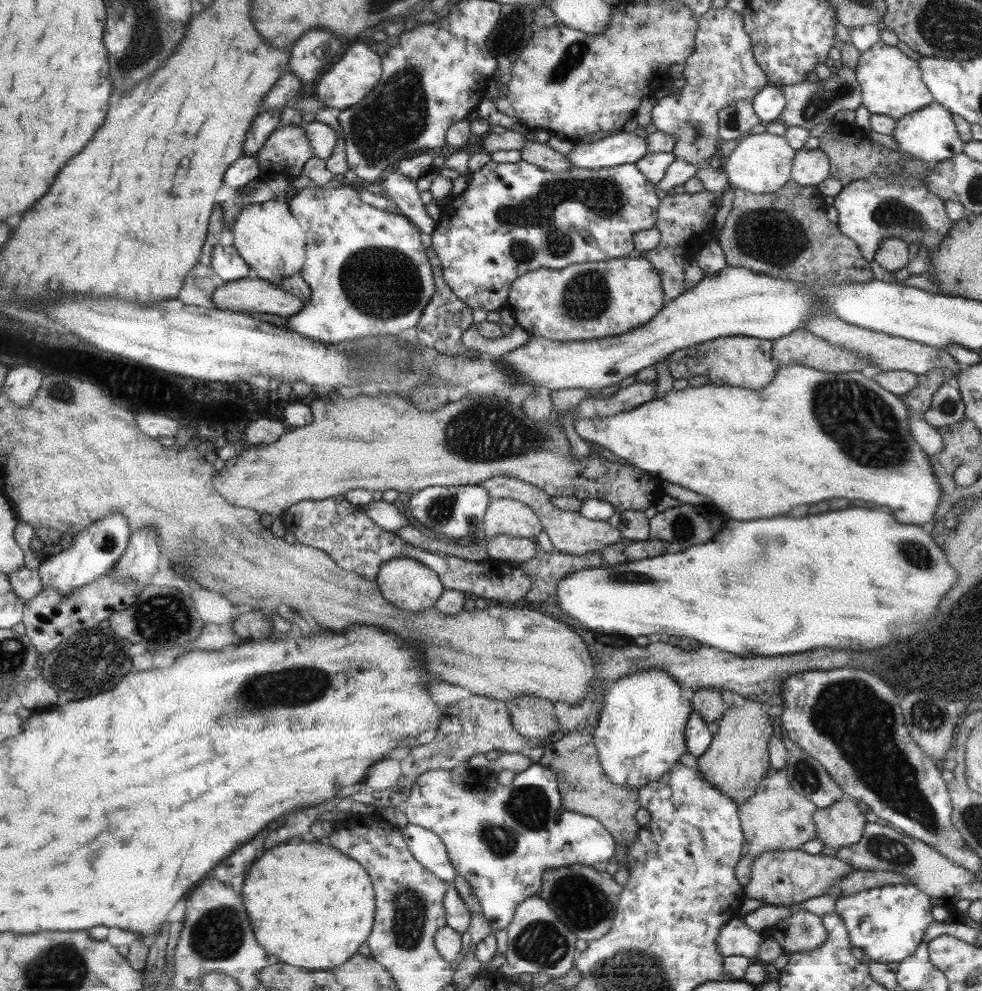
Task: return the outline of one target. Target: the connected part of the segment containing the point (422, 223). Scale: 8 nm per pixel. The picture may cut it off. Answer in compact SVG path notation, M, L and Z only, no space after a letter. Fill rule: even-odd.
M394 171L387 175L387 181L382 187L386 190L387 197L395 204L399 214L407 216L425 234L434 231L436 222L425 213L424 204L420 201L413 179Z

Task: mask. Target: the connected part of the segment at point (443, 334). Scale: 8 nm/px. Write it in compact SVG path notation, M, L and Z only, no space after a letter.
M431 246L427 247L427 258L429 258L429 264L431 264L431 270L433 270L436 291L434 291L434 295L427 306L421 311L420 318L417 319L415 336L417 336L417 342L425 348L433 348L433 350L440 353L455 354L462 348L460 343L461 334L472 324L472 309L463 304L444 283L440 260Z

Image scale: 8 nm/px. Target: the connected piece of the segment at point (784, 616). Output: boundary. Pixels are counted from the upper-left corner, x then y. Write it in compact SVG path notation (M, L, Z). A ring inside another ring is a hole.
M847 508L839 512L827 512L807 518L769 518L769 520L749 520L738 522L728 519L725 526L710 541L695 545L675 553L665 553L643 560L625 562L599 568L586 568L568 574L557 583L556 602L560 610L569 614L573 622L581 622L583 626L597 630L601 634L619 634L619 636L649 636L649 634L667 634L667 636L687 636L697 640L701 645L716 648L735 656L779 656L812 651L813 648L838 648L841 650L871 650L881 648L885 644L879 642L907 642L913 634L917 634L938 610L938 604L958 581L958 572L948 563L942 548L925 534L925 528L899 524L891 518L891 514L871 512L865 508ZM859 590L863 596L863 608L859 608ZM893 606L893 608L879 608Z

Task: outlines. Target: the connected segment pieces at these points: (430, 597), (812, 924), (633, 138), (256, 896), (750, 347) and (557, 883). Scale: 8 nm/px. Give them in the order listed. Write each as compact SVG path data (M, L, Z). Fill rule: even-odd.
M393 558L380 567L376 576L376 584L381 589L380 595L388 600L395 608L404 612L417 612L435 606L437 599L444 592L441 581L433 572L421 564L420 561L411 558Z
M801 908L772 925L765 934L772 935L782 951L799 955L804 955L804 952L815 950L821 944L825 944L828 935L823 921Z
M622 131L597 141L571 142L565 157L575 168L611 168L622 164L633 164L646 152L646 138Z
M305 837L289 842L309 840L301 844L285 844L265 852L249 869L245 888L241 894L245 898L245 906L249 910L249 918L253 920L253 930L257 932L257 940L267 952L273 952L277 960L285 964L293 964L305 970L325 970L343 964L357 946L365 940L371 926L375 922L375 893L371 878L356 860L341 854L329 844Z
M724 336L720 339L696 344L696 346L685 348L687 352L675 351L669 354L669 360L665 360L667 370L671 372L673 380L679 378L693 378L693 376L705 376L709 378L708 385L731 386L743 389L759 391L776 378L777 366L771 360L772 340L761 340L749 336Z
M570 865L543 872L541 876L541 892L538 898L549 904L549 909L564 926L577 938L584 941L597 940L605 936L612 927L612 919L616 916L617 900L624 890L605 871L598 872L584 865ZM563 870L563 876L559 874ZM567 874L567 876L565 876Z

